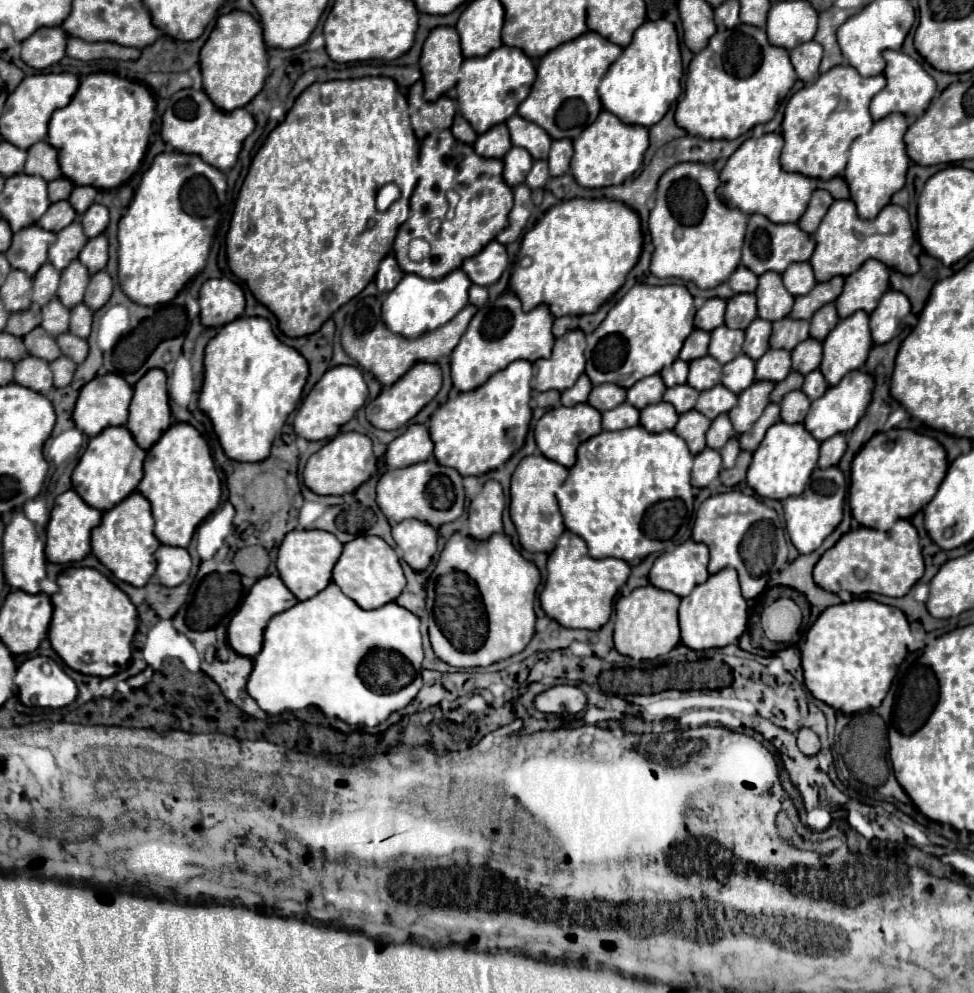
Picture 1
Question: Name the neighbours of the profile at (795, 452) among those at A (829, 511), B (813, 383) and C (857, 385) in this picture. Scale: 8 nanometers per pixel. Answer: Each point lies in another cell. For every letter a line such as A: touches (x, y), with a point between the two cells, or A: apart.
A: touches (805, 485)
B: apart
C: touches (810, 433)

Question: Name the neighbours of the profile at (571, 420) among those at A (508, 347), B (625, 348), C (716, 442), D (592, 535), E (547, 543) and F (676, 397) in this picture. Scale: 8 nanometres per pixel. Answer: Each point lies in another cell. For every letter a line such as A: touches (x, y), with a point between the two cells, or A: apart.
A: apart
B: apart
C: apart
D: touches (578, 446)
E: touches (552, 459)
F: apart

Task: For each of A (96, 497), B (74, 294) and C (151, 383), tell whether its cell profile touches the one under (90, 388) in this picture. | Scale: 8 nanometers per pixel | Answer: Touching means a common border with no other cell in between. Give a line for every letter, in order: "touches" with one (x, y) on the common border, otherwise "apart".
A: touches (104, 428)
B: apart
C: touches (129, 405)

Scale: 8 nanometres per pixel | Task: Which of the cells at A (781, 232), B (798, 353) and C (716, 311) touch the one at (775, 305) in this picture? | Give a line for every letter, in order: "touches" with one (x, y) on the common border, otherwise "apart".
A: touches (769, 271)
B: apart
C: apart

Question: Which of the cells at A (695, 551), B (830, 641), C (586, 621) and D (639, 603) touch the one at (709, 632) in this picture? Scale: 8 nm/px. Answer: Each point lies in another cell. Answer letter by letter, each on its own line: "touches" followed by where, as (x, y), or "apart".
A: touches (696, 585)
B: apart
C: apart
D: touches (678, 621)

